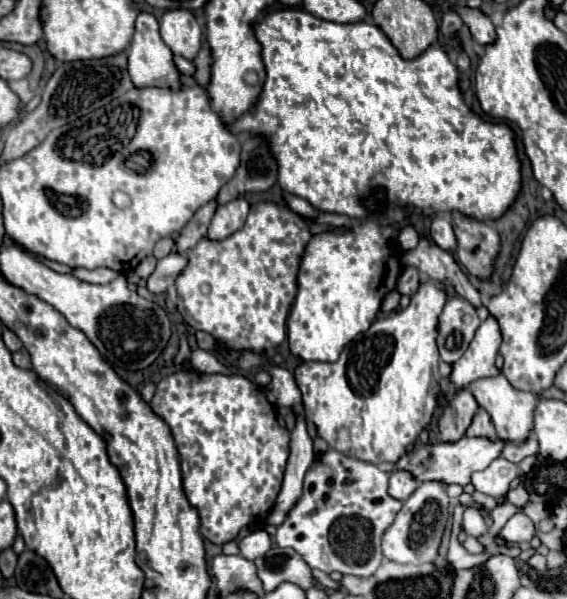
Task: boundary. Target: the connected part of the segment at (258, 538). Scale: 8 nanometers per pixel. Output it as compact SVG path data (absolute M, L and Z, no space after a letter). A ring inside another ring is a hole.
M256 529L256 531L248 533L238 545L240 545L242 557L252 561L252 559L256 559L258 555L264 555L270 549L272 539L270 539L270 535L264 529Z

